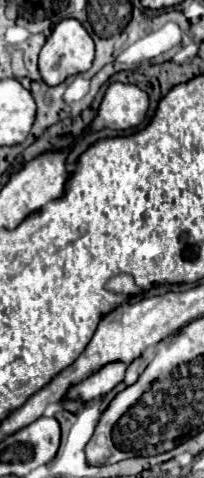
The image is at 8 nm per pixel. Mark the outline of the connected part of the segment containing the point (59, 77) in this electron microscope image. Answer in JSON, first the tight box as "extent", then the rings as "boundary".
{"extent":[39,18,95,86],"boundary":[[[65,18],[55,26],[55,30],[47,38],[45,46],[41,48],[39,74],[47,86],[57,86],[57,84],[65,82],[69,76],[89,70],[91,62],[93,62],[93,52],[95,52],[95,44],[93,44],[91,36],[87,34],[87,30],[81,26],[81,22],[77,22],[73,18]]]}

